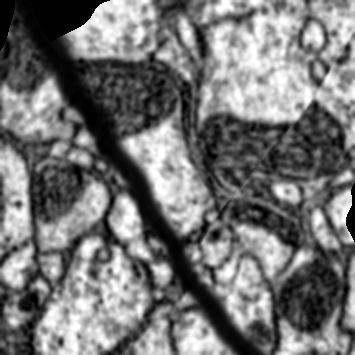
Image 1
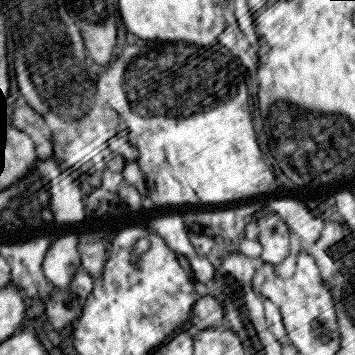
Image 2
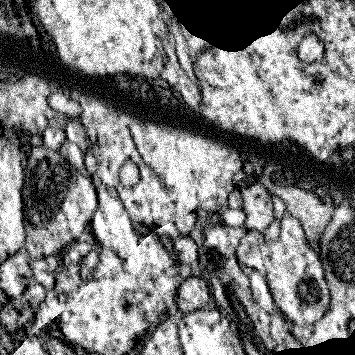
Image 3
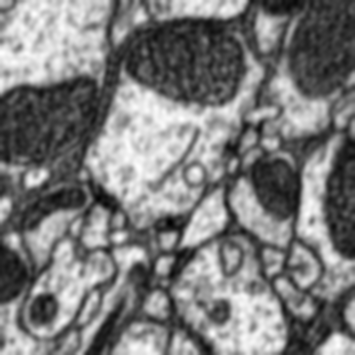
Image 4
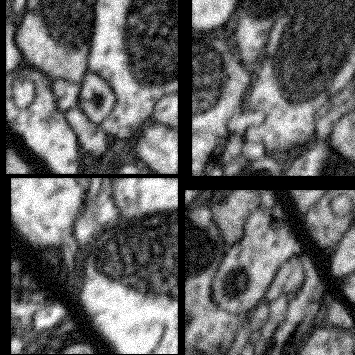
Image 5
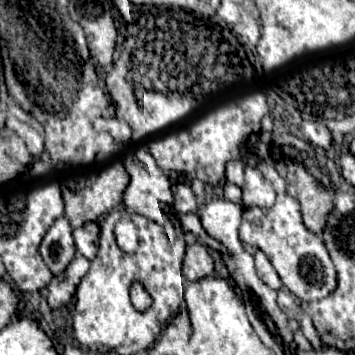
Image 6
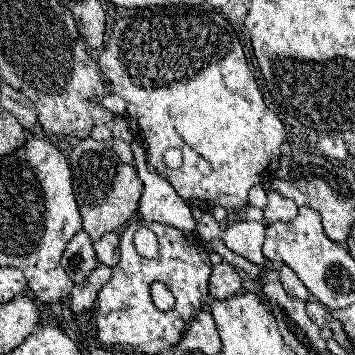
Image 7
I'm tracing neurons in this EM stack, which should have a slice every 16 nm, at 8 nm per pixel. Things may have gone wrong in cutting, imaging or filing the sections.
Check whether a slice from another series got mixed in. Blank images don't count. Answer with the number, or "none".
none

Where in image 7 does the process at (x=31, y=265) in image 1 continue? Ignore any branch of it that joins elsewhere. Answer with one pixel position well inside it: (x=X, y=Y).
(x=79, y=258)

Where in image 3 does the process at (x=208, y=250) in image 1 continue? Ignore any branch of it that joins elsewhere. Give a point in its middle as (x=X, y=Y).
(x=257, y=201)

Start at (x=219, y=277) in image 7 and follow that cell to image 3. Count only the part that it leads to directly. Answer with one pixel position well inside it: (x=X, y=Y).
(x=193, y=295)

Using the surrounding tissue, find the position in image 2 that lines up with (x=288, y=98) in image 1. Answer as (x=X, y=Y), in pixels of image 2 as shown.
(x=340, y=81)

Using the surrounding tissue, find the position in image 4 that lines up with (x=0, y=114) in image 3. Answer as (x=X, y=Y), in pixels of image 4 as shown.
(x=326, y=123)

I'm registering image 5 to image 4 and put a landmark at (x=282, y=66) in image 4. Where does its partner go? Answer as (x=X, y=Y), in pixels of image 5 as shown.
(x=267, y=72)

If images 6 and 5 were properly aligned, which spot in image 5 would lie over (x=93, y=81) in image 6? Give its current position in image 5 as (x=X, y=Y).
(x=262, y=77)

